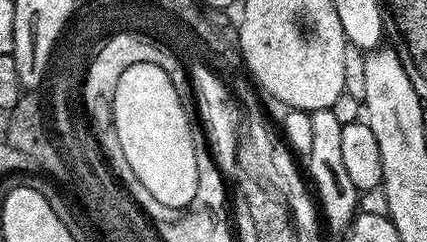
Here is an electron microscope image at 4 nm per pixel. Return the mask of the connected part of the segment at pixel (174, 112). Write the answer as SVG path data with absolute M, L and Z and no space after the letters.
M136 65L136 69L128 69L124 73L124 81L120 81L120 93L116 93L116 125L120 125L121 155L125 161L132 161L132 169L144 177L144 185L160 197L160 201L170 201L173 206L183 206L194 199L198 191L197 160L195 149L198 141L192 138L192 125L188 122L186 102L179 98L175 91L175 81L164 77L160 69L152 69L152 65Z

